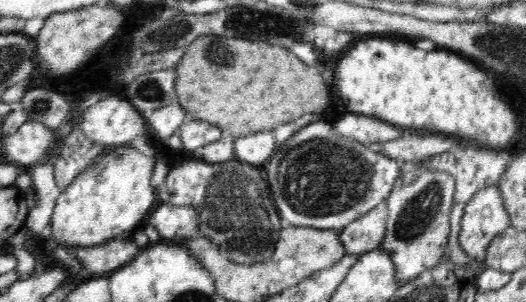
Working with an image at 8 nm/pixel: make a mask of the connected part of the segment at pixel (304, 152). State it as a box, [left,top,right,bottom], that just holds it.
[265,121,400,231]

